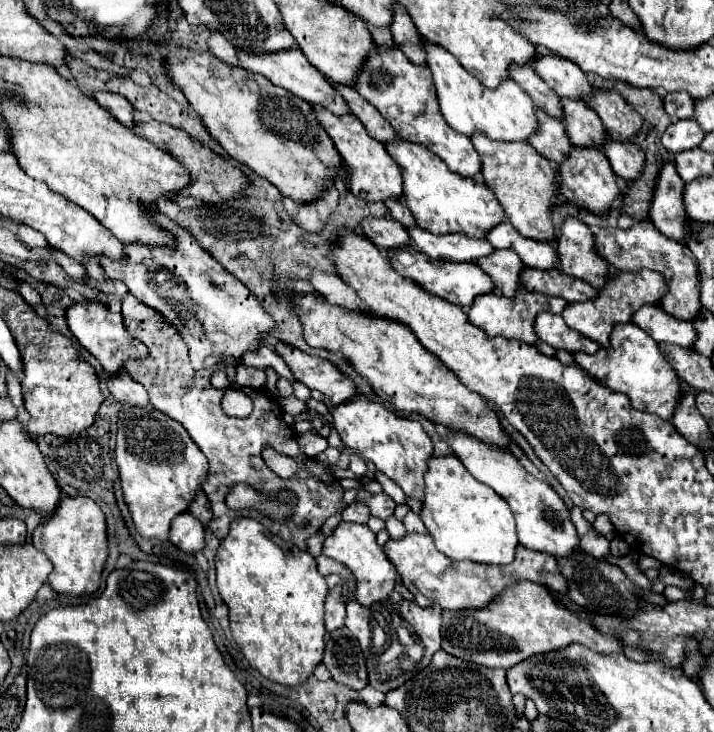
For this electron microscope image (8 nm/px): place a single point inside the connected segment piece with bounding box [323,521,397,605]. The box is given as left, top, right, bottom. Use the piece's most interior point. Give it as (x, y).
(354, 545)

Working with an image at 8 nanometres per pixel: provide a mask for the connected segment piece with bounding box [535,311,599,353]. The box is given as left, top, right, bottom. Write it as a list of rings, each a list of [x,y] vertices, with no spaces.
[[[539,313],[539,317],[535,319],[535,333],[541,341],[549,343],[555,349],[565,349],[569,353],[575,351],[583,351],[583,353],[595,353],[599,349],[599,345],[583,335],[579,335],[577,331],[571,331],[565,323],[561,315],[555,313]]]

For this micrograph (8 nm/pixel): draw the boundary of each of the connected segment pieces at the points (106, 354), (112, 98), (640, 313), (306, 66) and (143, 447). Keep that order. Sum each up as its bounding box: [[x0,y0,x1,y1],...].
[[65,301,147,373],[93,91,137,127],[631,305,695,349],[237,47,349,115],[115,405,207,539]]

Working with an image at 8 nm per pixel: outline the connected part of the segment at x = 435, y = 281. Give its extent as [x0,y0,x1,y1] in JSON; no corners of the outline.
[389,251,493,307]

